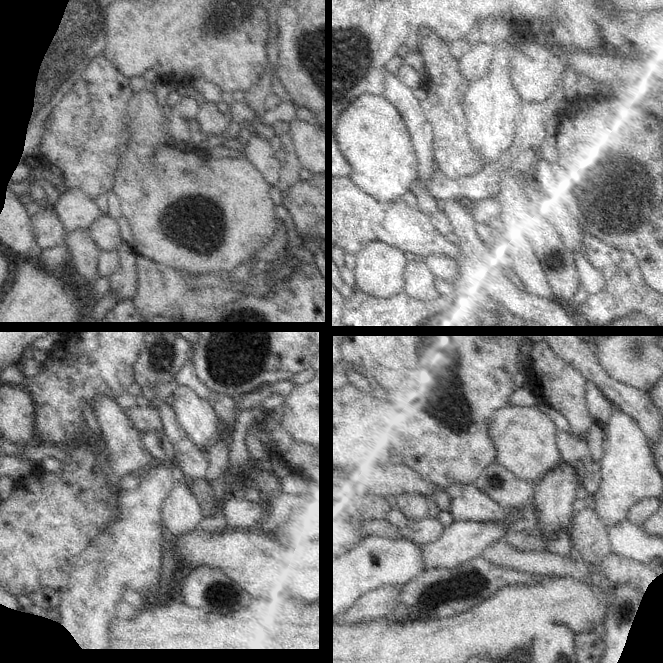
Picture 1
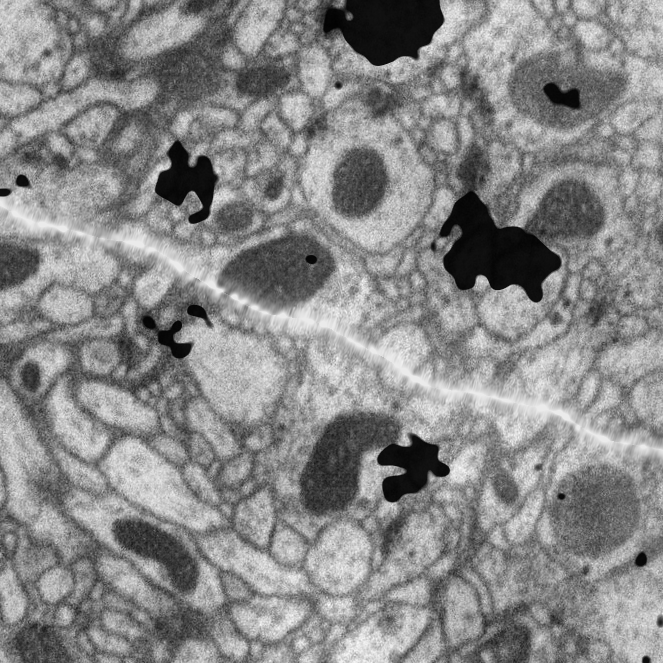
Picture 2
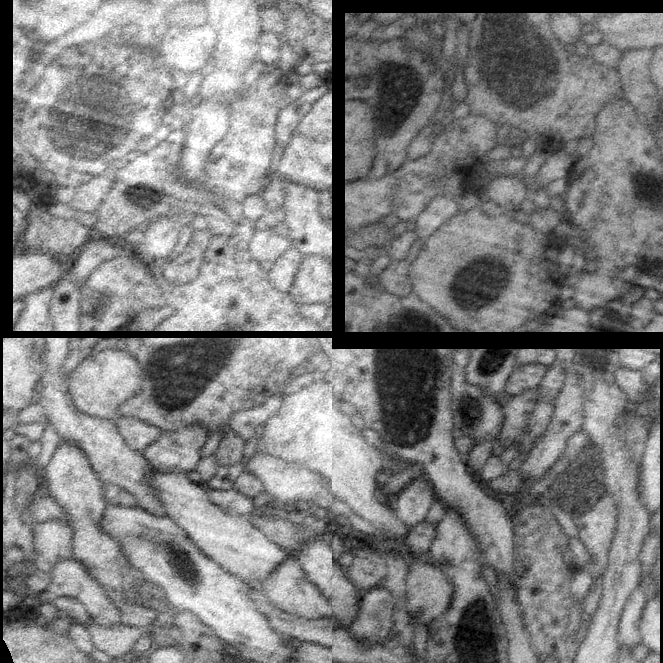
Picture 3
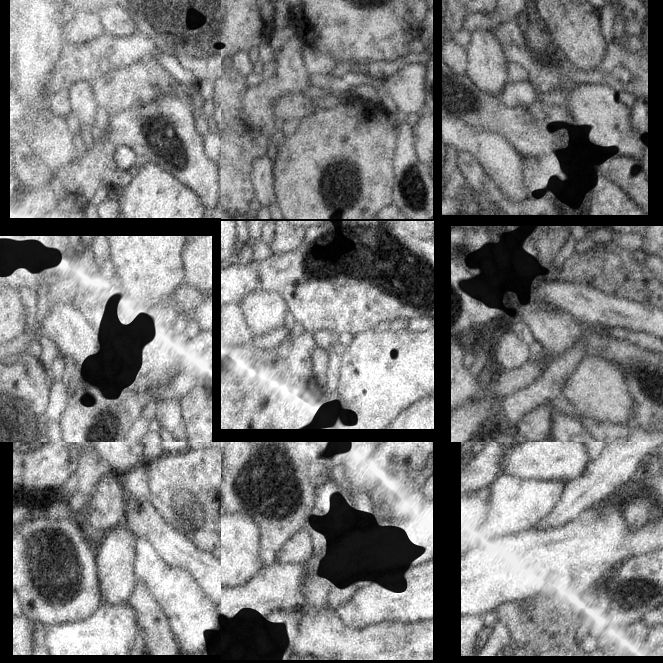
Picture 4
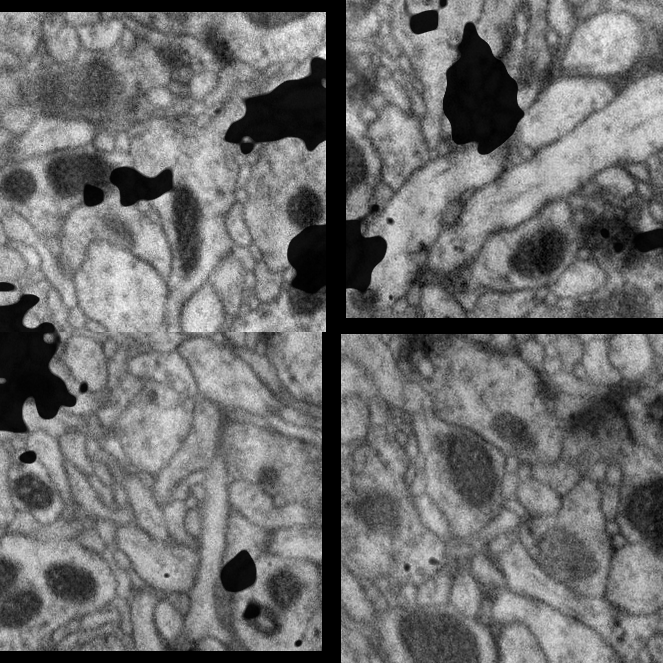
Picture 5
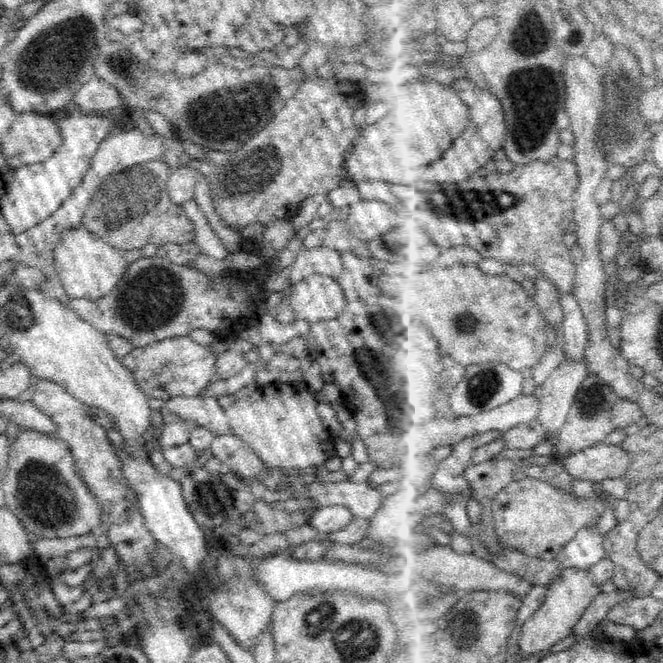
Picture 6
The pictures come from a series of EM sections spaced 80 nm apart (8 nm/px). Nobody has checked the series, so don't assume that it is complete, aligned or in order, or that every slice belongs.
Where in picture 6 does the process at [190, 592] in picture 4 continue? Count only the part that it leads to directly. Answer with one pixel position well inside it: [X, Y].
[34, 193]

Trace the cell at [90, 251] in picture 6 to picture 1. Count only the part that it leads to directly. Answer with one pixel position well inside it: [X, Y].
[524, 439]

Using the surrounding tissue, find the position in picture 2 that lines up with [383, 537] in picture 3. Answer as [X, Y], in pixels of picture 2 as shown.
[125, 330]

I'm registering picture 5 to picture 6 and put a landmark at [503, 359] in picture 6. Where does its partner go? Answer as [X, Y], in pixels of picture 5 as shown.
[0, 476]

